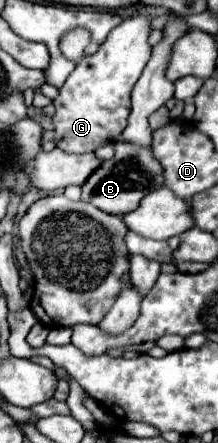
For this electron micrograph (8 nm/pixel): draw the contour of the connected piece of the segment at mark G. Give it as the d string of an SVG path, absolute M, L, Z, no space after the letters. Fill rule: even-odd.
M133 16L113 28L101 48L85 56L61 86L55 104L55 144L65 152L83 154L117 140L129 116L129 98L145 64L151 58L151 16Z

